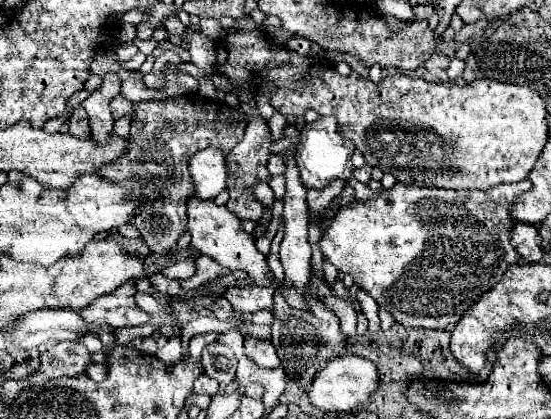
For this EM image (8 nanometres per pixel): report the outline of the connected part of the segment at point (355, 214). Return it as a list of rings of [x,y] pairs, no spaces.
[[[527,179],[515,185],[497,185],[489,191],[445,191],[431,187],[405,187],[397,183],[391,191],[375,199],[353,199],[343,207],[321,237],[319,247],[327,261],[331,261],[339,271],[349,273],[359,287],[371,293],[379,307],[385,307],[395,317],[395,321],[409,327],[451,331],[465,311],[469,311],[483,293],[501,281],[505,269],[521,259],[517,249],[511,245],[511,231],[515,227],[511,207],[515,205],[515,197],[531,189],[533,185]]]

